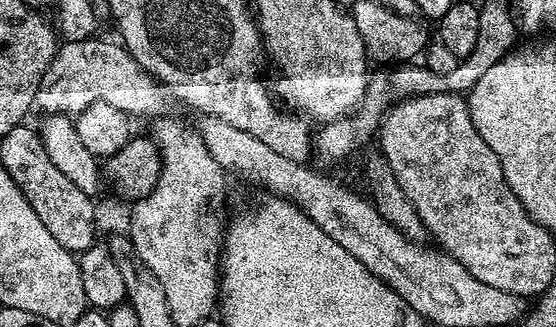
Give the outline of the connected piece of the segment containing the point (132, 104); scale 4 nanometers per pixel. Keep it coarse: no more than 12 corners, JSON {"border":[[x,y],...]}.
{"border":[[64,42],[35,94],[47,115],[104,103],[164,116],[168,92],[118,42]]}

